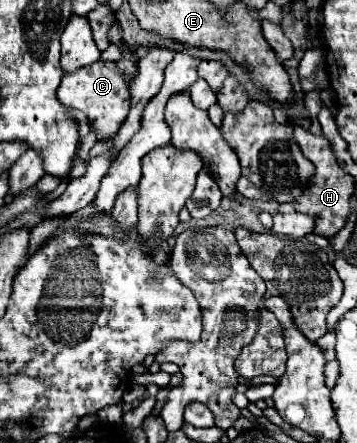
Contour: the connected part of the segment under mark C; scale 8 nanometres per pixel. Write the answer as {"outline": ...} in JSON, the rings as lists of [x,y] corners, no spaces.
{"outline":[[[97,61],[91,67],[83,67],[81,71],[67,73],[57,91],[57,99],[61,105],[81,109],[87,115],[89,127],[95,129],[97,133],[97,141],[107,141],[109,137],[113,137],[129,113],[127,83],[121,71],[117,71],[115,63]]]}

